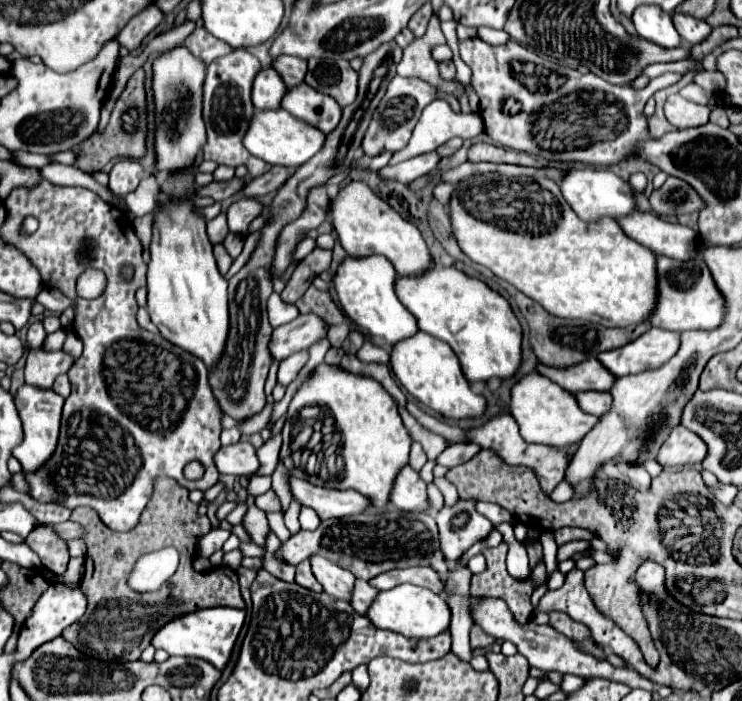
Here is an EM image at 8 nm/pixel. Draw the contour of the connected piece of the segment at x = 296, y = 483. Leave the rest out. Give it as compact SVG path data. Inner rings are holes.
M292 477L292 493L302 505L312 507L320 515L320 519L356 515L372 507L372 501L354 489L352 491L326 489L326 487L316 487L308 481L294 479L294 477Z

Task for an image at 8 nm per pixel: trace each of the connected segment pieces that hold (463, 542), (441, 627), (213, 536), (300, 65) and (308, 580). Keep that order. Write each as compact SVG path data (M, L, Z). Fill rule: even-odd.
M460 501L454 507L442 507L436 515L440 533L440 551L448 563L456 561L472 543L492 531L492 523L476 513L474 501Z
M400 585L394 589L382 591L374 599L374 603L368 611L368 619L380 629L402 633L404 637L424 639L424 637L436 637L436 635L444 633L450 627L452 613L450 613L446 599L442 599L438 593L428 591L424 587L416 587L416 585Z
M212 529L208 535L204 535L204 539L200 539L198 555L204 559L210 559L212 553L222 549L222 545L228 537L230 537L230 531L226 531L226 529Z
M282 57L282 59L276 59L272 63L272 67L282 75L284 83L288 85L288 89L304 83L304 77L306 77L306 71L308 71L308 65L304 59L298 59L298 57Z
M308 559L296 565L296 583L300 583L300 585L302 585L302 587L306 587L306 589L318 591L318 593L322 591L320 583L318 583L318 581L316 581L316 577L312 575L312 569L310 569L310 561L308 561Z

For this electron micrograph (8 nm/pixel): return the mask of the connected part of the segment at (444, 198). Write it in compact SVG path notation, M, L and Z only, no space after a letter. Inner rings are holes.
M438 183L438 185L436 185L436 189L434 189L434 197L436 197L442 205L446 205L446 207L448 207L450 197L452 197L452 191L454 191L454 187L452 187L450 183Z

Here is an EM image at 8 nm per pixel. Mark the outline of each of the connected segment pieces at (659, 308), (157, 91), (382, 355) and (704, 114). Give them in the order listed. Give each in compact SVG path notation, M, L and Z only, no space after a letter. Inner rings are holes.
M658 257L658 275L660 275L660 303L656 305L656 315L650 323L666 331L688 331L688 329L716 329L724 323L726 317L726 299L718 291L708 265L694 257L686 263Z
M186 47L162 53L154 61L154 101L156 101L156 167L160 171L176 171L194 165L198 159L206 131L202 121L202 83L204 63L190 55Z
M366 341L362 345L362 349L358 351L358 357L360 357L360 361L378 361L378 363L388 363L388 359L390 359L382 347L372 345L370 341Z
M670 95L664 105L664 111L666 111L666 119L676 129L700 127L700 125L708 123L708 117L710 117L710 109L706 105L692 103L680 95Z

